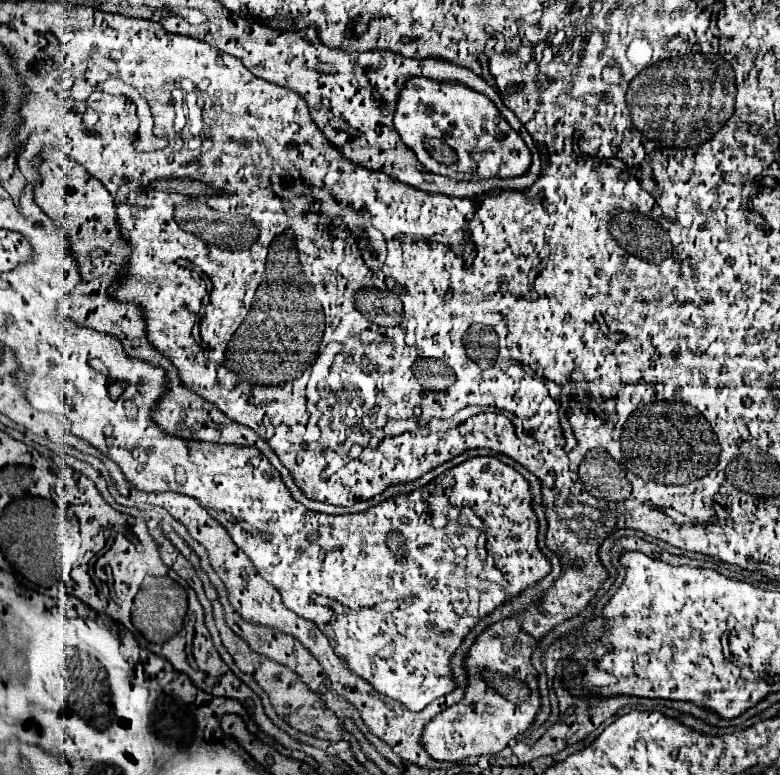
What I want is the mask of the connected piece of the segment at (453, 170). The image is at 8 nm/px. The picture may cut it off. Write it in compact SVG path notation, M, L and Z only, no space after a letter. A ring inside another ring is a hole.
M408 76L400 90L400 100L396 100L394 128L402 142L414 150L420 162L434 174L448 176L452 180L482 180L492 176L520 176L530 166L530 150L524 140L510 128L508 120L496 112L496 104L480 92L472 92L466 84L456 84L456 80L434 80L428 76ZM424 136L434 136L444 140L456 150L458 162L452 166L440 164L430 158L422 144Z

